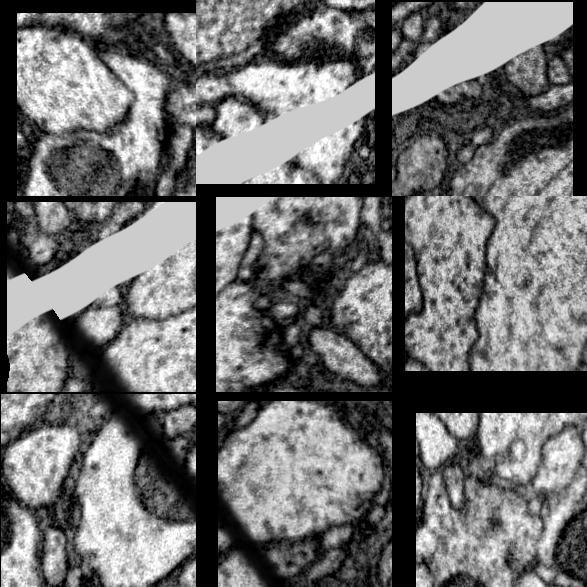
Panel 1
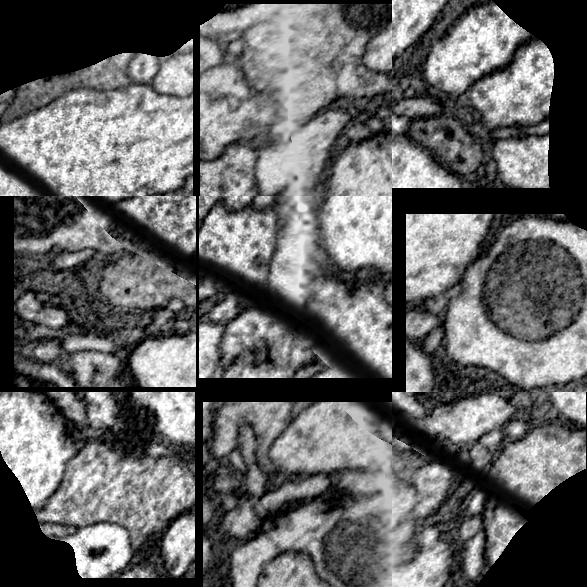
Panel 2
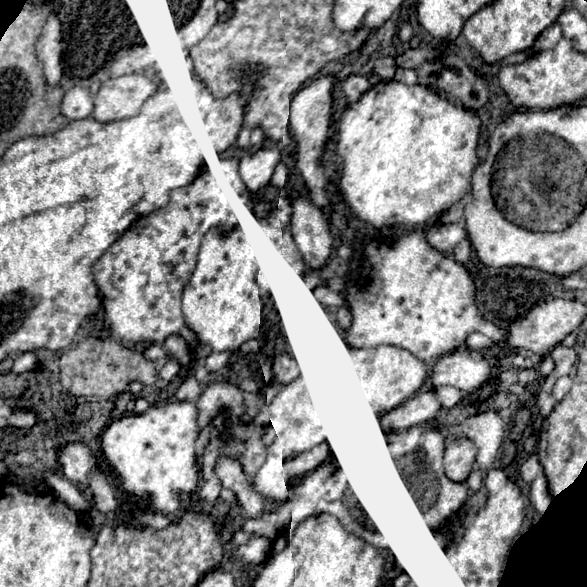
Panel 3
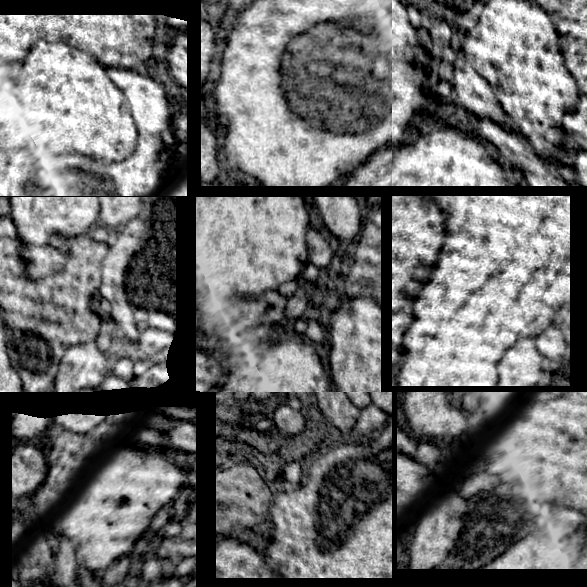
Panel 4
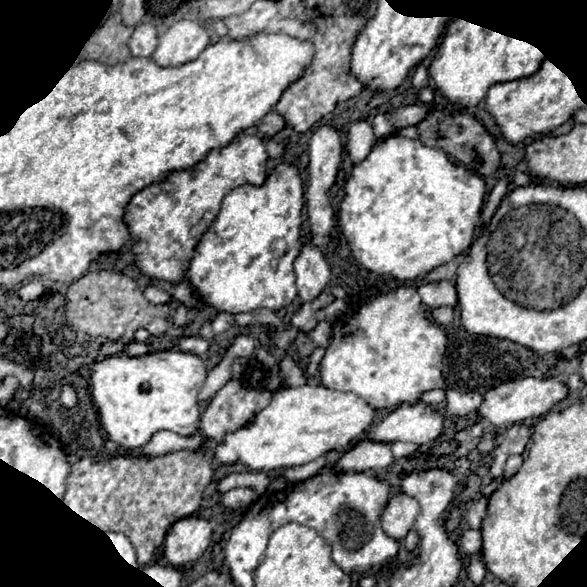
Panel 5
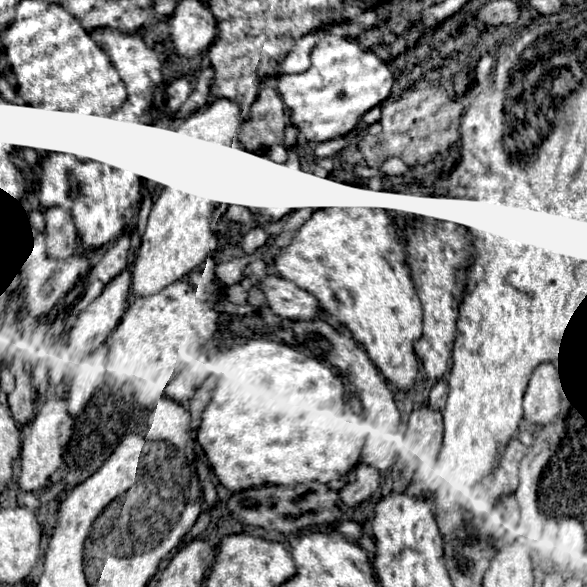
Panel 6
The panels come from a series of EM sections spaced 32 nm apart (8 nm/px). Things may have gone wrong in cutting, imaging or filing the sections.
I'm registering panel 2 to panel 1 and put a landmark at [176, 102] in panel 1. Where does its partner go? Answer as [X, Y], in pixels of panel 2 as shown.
[244, 534]

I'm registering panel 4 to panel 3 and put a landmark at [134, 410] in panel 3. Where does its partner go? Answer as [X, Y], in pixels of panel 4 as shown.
[162, 513]

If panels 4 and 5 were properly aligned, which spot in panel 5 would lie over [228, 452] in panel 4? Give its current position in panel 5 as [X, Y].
[71, 344]

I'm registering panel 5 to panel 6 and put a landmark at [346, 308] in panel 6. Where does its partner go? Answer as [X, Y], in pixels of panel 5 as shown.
[287, 241]

